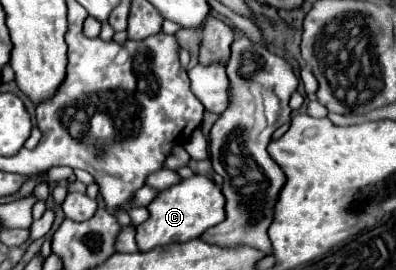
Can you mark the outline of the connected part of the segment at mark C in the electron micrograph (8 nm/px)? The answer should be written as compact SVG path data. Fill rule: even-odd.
M195 175L191 179L183 179L179 185L161 191L147 209L151 217L137 227L137 245L141 251L151 251L155 247L185 243L201 237L209 227L225 219L225 197L211 179Z

